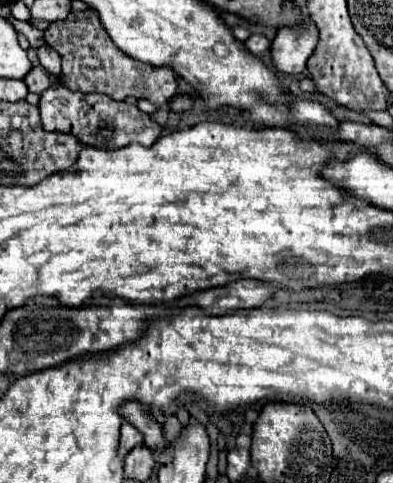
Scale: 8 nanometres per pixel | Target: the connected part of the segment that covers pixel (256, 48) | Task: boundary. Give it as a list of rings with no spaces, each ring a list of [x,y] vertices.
[[[254,34],[254,36],[250,36],[250,38],[244,42],[244,48],[246,48],[248,52],[252,52],[254,56],[258,56],[258,54],[262,54],[264,50],[270,48],[270,40],[264,38],[264,36],[260,36],[260,34]]]

